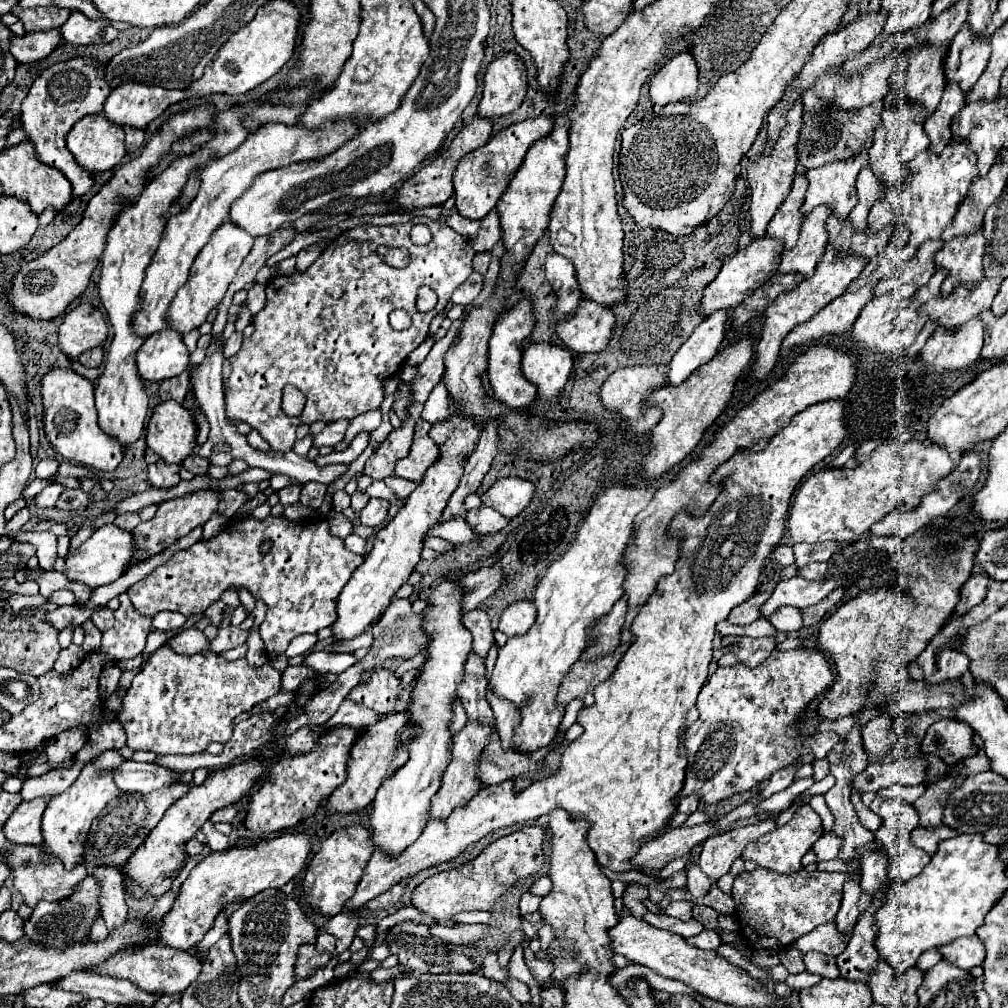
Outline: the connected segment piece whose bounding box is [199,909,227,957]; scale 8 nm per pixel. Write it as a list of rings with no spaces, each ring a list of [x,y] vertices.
[[[221,909],[221,911],[219,911],[219,915],[215,917],[213,927],[205,933],[205,937],[203,937],[203,939],[201,939],[201,943],[199,943],[199,949],[203,949],[203,957],[205,957],[207,949],[209,949],[215,941],[219,941],[225,933],[227,933],[227,917],[225,917],[225,909]]]

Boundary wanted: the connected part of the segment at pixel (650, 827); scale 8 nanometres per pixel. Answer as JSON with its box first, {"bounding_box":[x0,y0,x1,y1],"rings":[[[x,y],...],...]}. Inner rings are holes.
{"bounding_box":[345,399,845,911],"rings":[[[829,399],[797,413],[791,419],[789,427],[785,427],[769,441],[765,451],[739,451],[733,459],[729,459],[717,469],[717,473],[711,477],[711,483],[723,483],[723,491],[703,517],[689,517],[685,513],[679,513],[679,517],[675,517],[675,521],[671,523],[671,535],[683,535],[683,545],[679,551],[675,571],[673,575],[663,577],[657,583],[655,593],[649,597],[645,607],[641,607],[637,619],[631,625],[631,631],[637,639],[621,657],[615,673],[595,687],[595,703],[579,711],[577,723],[583,725],[585,733],[565,747],[559,771],[543,781],[529,785],[519,795],[513,793],[513,781],[481,789],[469,801],[469,805],[455,809],[447,821],[429,819],[419,839],[411,843],[399,855],[399,859],[387,857],[387,853],[373,853],[363,871],[355,895],[345,905],[345,911],[365,907],[373,897],[387,891],[403,877],[411,877],[437,863],[451,861],[491,831],[509,827],[519,821],[547,817],[557,807],[565,809],[571,817],[583,817],[591,823],[589,847],[595,851],[597,863],[601,867],[609,867],[615,873],[639,871],[653,879],[659,879],[659,871],[649,871],[631,865],[631,859],[639,853],[643,839],[653,839],[667,831],[669,821],[677,811],[675,799],[683,789],[687,769],[687,751],[681,741],[687,725],[695,723],[695,717],[699,715],[695,709],[695,701],[699,689],[707,679],[707,665],[713,653],[715,625],[721,619],[725,619],[733,607],[741,605],[757,591],[755,587],[759,583],[761,569],[765,567],[767,557],[785,533],[789,499],[797,483],[805,477],[805,473],[811,467],[823,461],[831,451],[835,451],[845,437],[843,411],[843,401]]]}

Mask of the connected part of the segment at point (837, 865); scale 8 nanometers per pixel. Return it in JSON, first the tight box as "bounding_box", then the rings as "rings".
{"bounding_box":[817,859,859,871],"rings":[[[831,859],[831,861],[821,861],[821,863],[817,863],[817,869],[819,869],[819,871],[847,871],[847,867],[853,867],[853,871],[855,871],[855,869],[859,869],[859,861],[843,863],[843,861]]]}

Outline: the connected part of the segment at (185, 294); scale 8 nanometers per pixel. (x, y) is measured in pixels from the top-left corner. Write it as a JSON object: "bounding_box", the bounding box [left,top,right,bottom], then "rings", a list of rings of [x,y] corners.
{"bounding_box":[167,223,253,335],"rings":[[[231,223],[221,225],[213,233],[211,241],[197,255],[197,259],[191,267],[187,285],[183,285],[183,289],[179,289],[179,293],[171,301],[169,311],[167,311],[167,325],[181,335],[187,335],[189,331],[203,325],[209,311],[221,303],[221,299],[223,299],[229,283],[233,281],[239,265],[243,263],[243,259],[251,251],[251,245],[253,245],[251,235],[243,233],[243,229],[239,229],[237,225],[231,225]]]}

